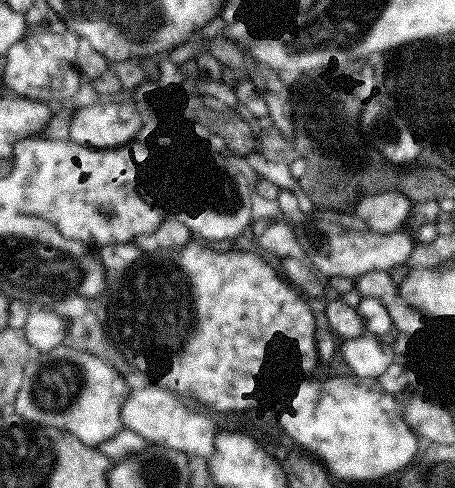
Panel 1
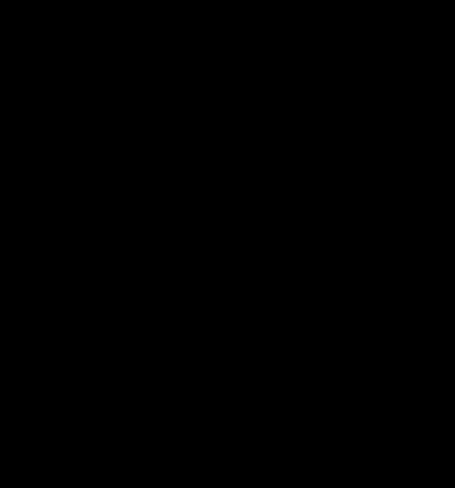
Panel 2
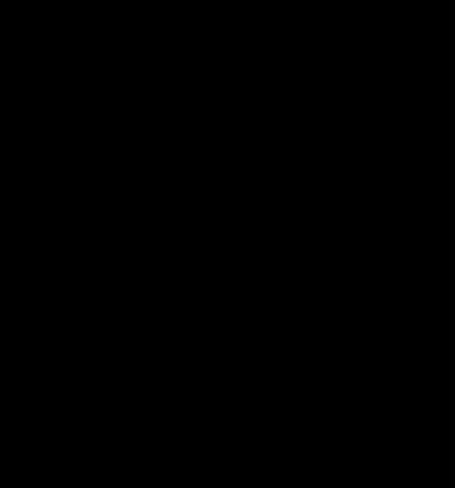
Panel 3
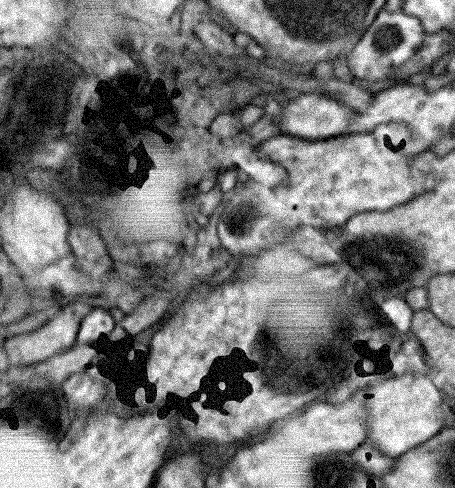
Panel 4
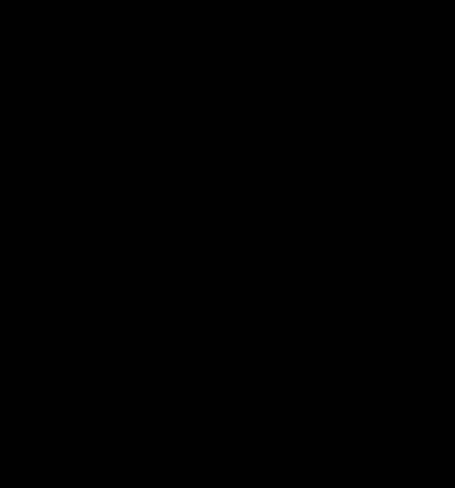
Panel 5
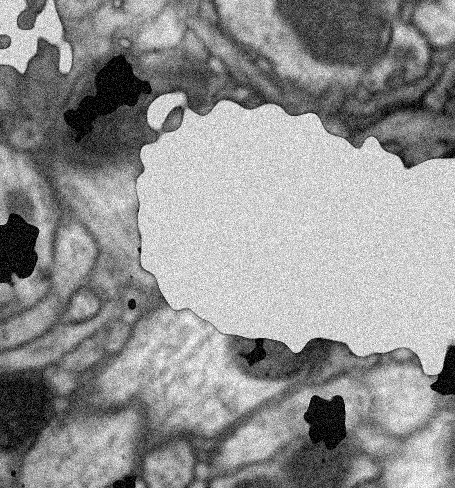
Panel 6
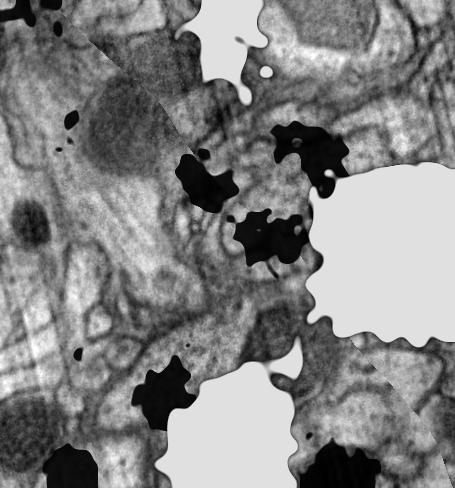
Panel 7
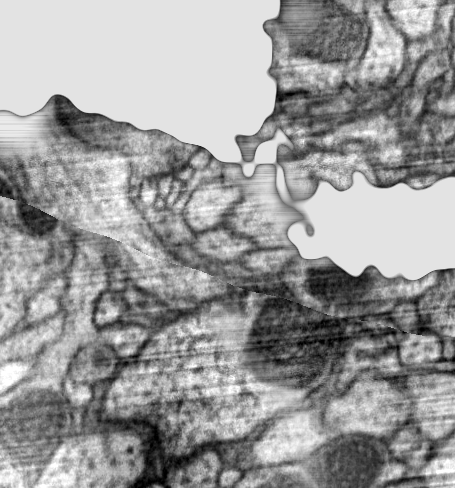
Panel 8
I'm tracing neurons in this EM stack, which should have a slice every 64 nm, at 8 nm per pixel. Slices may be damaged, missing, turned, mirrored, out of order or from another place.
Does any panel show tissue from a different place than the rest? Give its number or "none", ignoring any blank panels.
none

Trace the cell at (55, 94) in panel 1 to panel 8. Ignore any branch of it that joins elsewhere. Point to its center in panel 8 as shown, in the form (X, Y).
(383, 62)

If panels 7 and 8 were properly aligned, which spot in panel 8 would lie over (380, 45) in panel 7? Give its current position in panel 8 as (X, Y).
(372, 58)

